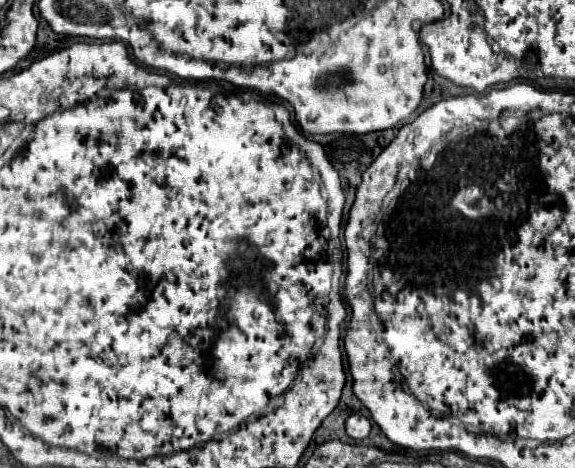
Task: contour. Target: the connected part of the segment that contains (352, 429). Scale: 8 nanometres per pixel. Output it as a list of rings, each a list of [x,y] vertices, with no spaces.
[[[351,415],[347,421],[345,421],[345,429],[347,429],[347,435],[353,437],[353,439],[365,439],[371,431],[371,423],[369,419],[361,417],[361,415]]]

